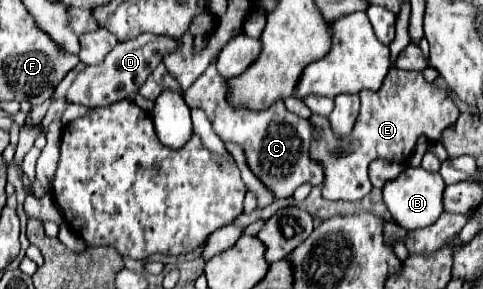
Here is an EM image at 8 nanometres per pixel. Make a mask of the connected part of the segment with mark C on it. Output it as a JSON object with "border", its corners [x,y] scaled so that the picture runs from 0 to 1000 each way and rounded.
{"border":[[[449,194],[441,201],[441,221],[433,221],[433,235],[383,318],[383,353],[424,381],[429,408],[441,429],[441,450],[462,491],[482,484],[507,512],[516,581],[569,671],[569,685],[598,685],[611,651],[631,630],[640,630],[644,644],[660,644],[669,630],[669,581],[640,547],[640,491],[648,457],[640,415],[602,394],[590,374],[586,346],[573,346],[553,381],[516,381],[507,367],[482,367],[474,353],[470,277],[458,270],[445,235],[445,215]]]}

